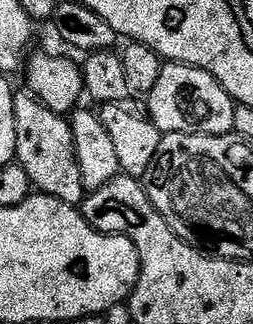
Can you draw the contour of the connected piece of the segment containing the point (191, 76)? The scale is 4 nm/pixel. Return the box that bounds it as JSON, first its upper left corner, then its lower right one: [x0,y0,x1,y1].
[146,61,237,137]

